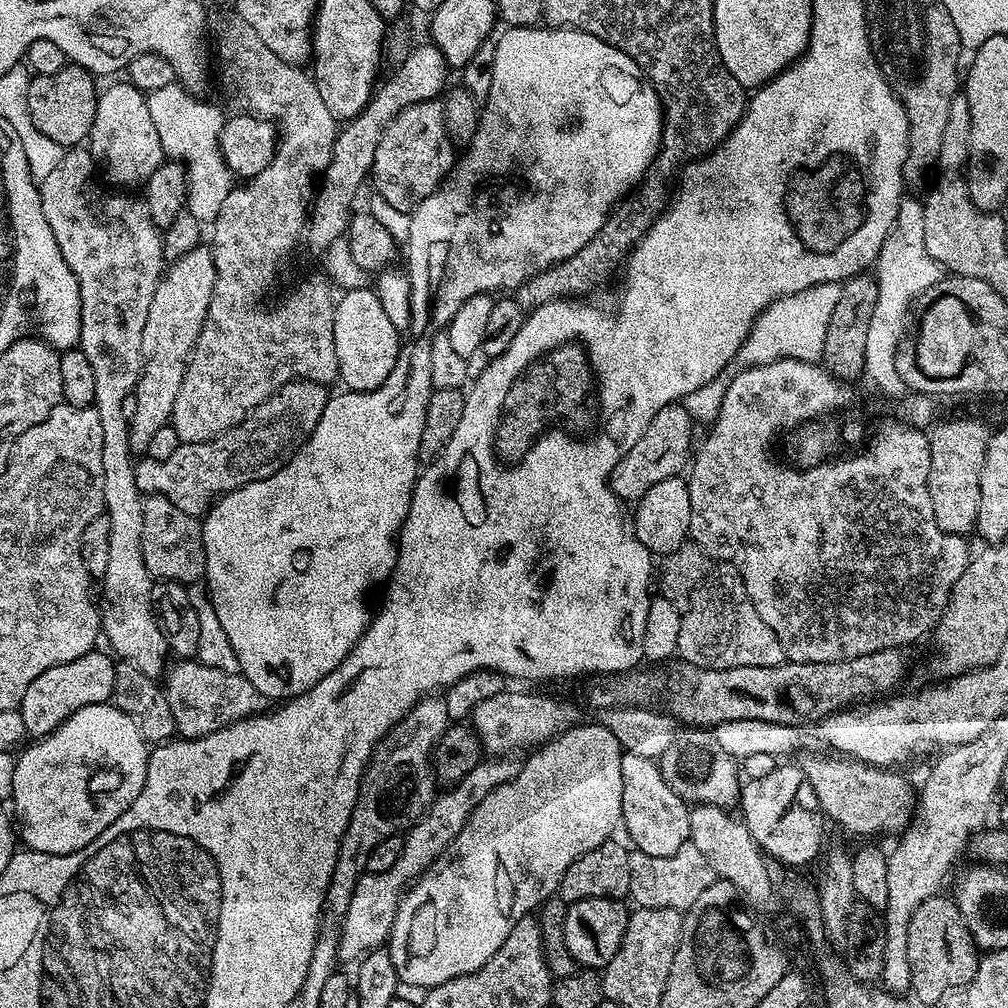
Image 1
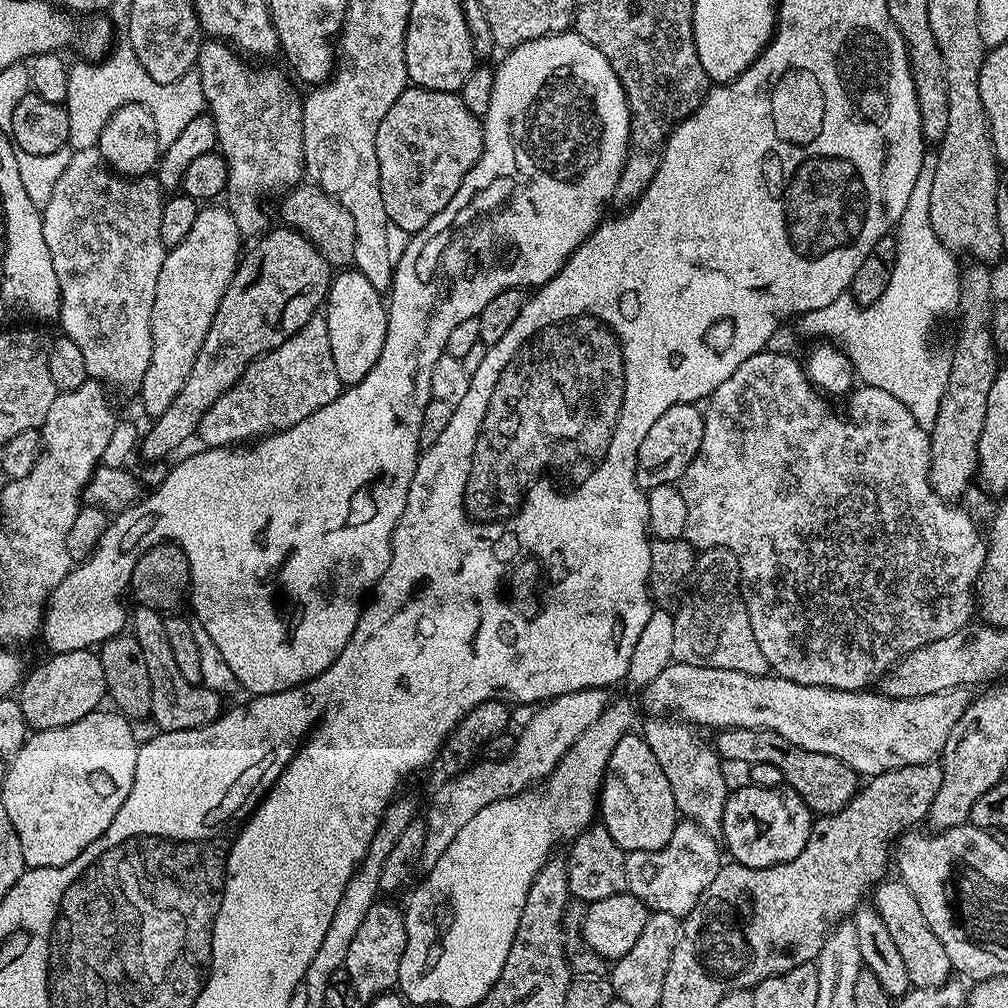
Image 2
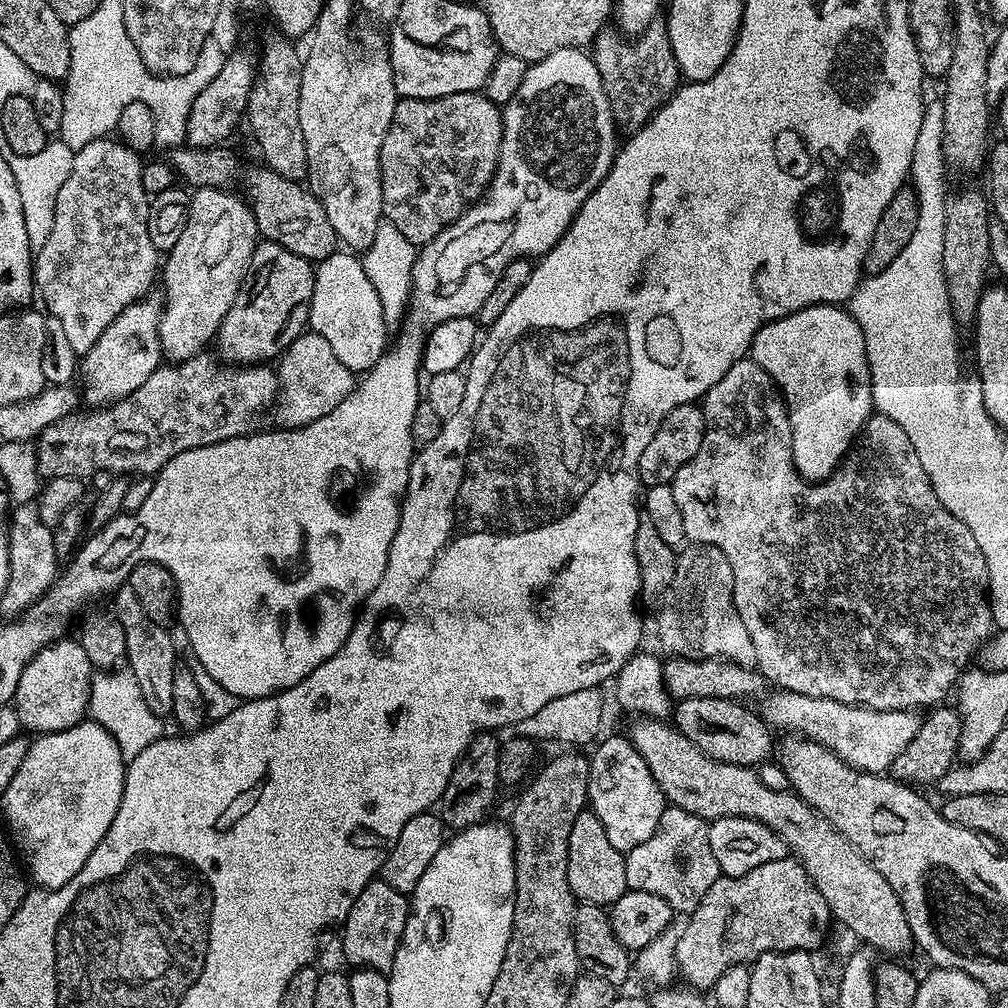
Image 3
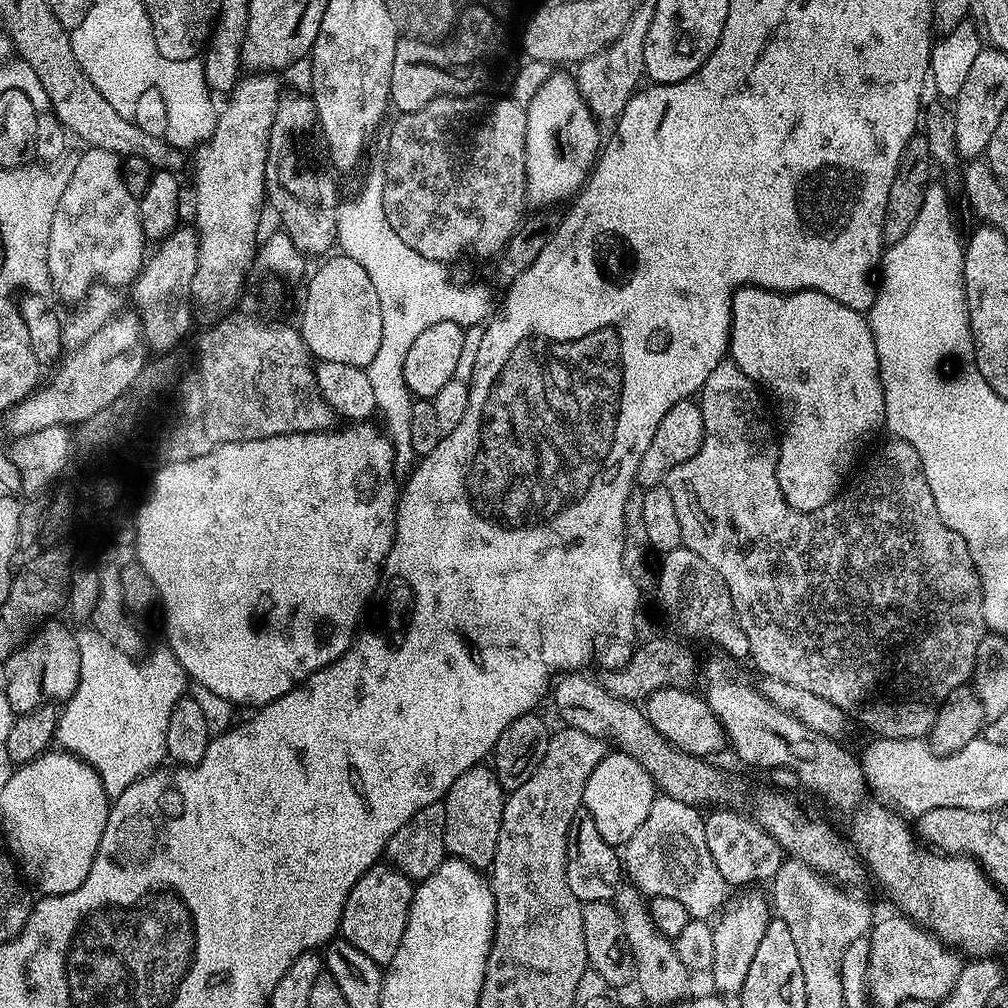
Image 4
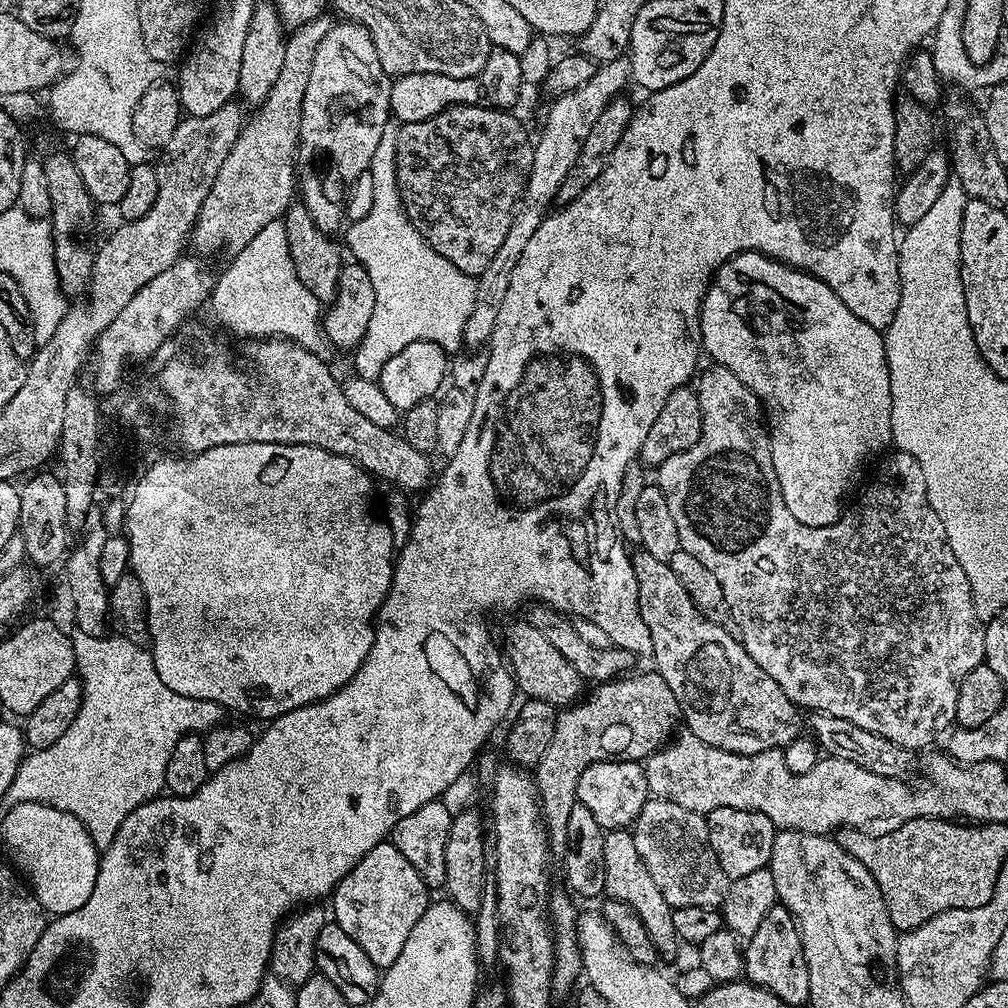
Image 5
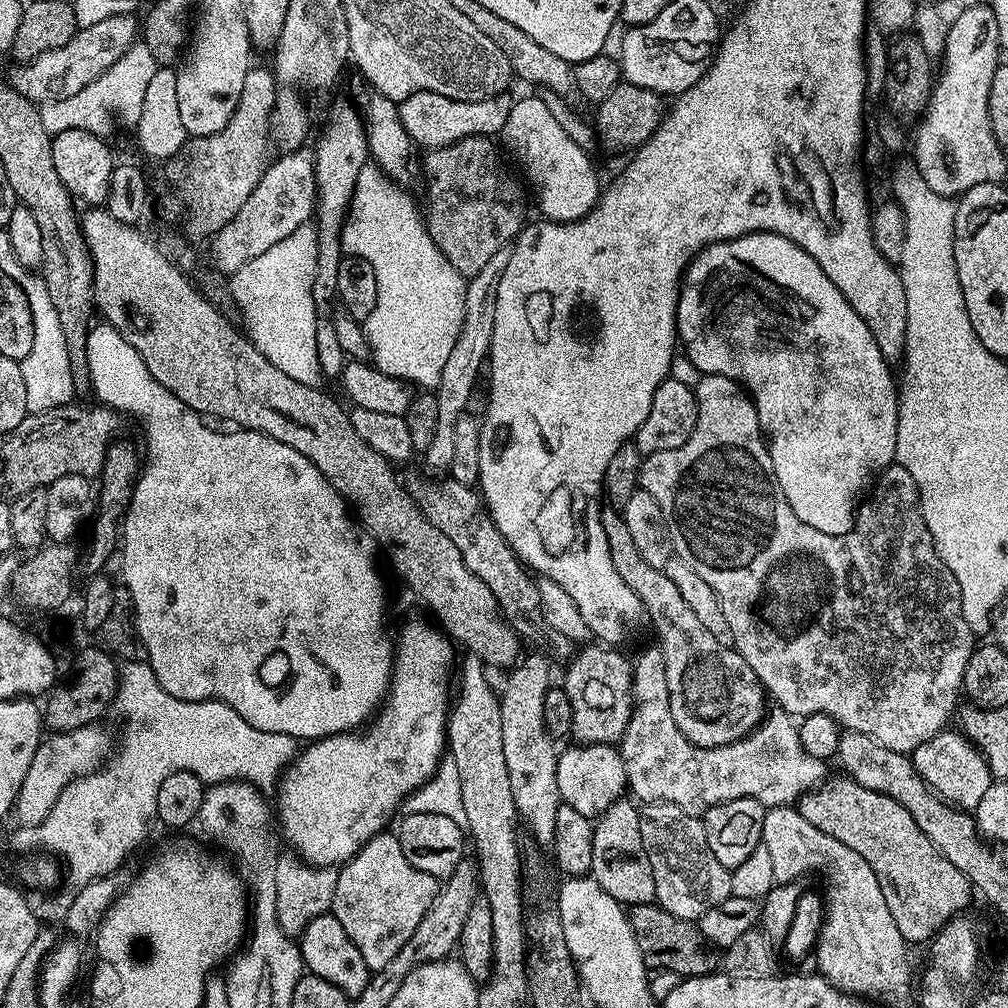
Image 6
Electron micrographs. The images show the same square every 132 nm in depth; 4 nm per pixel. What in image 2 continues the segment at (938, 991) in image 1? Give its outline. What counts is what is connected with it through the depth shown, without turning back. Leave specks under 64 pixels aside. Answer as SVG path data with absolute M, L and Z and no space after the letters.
M899 878L885 879L874 888L876 900L874 907L886 922L886 930L890 930L890 938L894 938L894 946L898 946L898 954L902 954L902 962L906 965L908 983L912 988L933 988L949 983L953 975L950 958L946 958L946 948L938 938L934 938L934 930L926 926L926 918L922 918L922 906L918 906L918 898Z

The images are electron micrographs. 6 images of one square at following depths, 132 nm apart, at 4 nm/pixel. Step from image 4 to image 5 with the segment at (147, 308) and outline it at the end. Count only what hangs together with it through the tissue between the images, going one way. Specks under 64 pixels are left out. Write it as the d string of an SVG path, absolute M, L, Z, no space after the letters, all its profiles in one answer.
M327 15L306 22L285 39L286 58L270 94L255 109L256 112L243 125L240 136L226 155L221 169L201 212L192 228L191 247L197 253L220 252L225 248L234 257L264 226L280 220L292 207L298 196L298 149L302 98L306 98L306 85L310 82L310 69L318 42L326 38L330 27Z

